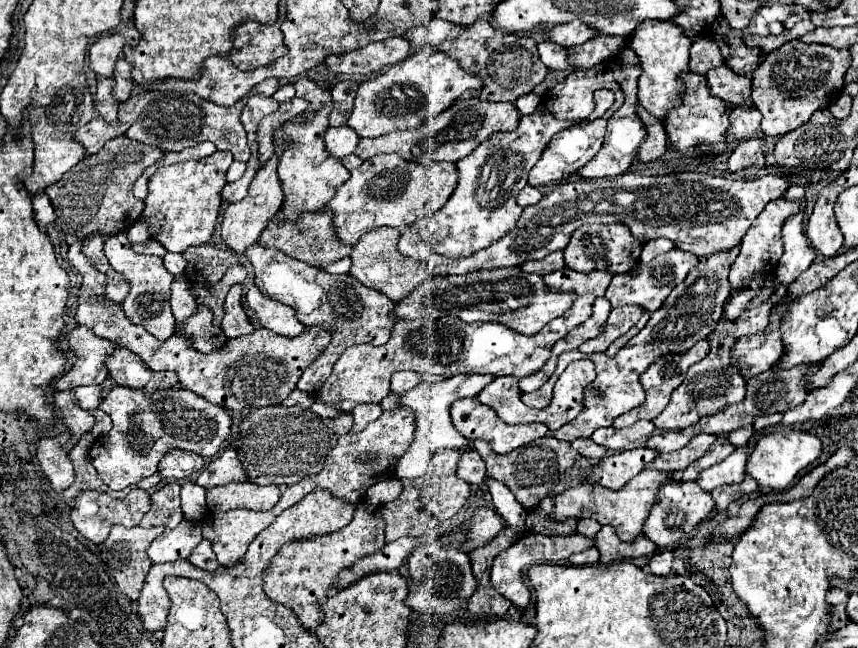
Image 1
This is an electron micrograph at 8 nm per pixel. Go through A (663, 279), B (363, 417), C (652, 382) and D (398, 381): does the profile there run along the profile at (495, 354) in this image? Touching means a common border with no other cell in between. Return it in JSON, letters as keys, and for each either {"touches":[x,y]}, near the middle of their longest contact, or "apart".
{"A":{"touches":[607,285]},"B":{"touches":[364,402]},"C":"apart","D":{"touches":[416,371]}}

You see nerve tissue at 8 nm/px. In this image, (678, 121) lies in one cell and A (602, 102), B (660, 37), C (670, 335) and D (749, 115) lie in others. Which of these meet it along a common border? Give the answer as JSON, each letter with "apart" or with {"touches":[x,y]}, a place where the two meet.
{"A":"apart","B":{"touches":[682,96]},"C":"apart","D":{"touches":[728,124]}}

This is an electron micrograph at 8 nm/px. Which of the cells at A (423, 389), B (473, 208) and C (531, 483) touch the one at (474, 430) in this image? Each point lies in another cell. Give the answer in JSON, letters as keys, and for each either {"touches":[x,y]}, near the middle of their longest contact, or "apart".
{"A":{"touches":[453,423]},"B":"apart","C":{"touches":[518,447]}}

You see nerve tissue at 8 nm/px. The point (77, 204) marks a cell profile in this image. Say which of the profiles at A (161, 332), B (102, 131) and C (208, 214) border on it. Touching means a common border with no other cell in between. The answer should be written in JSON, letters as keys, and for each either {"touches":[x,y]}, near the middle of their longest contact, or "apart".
{"A":{"touches":[117,233]},"B":{"touches":[105,143]},"C":{"touches":[143,209]}}

